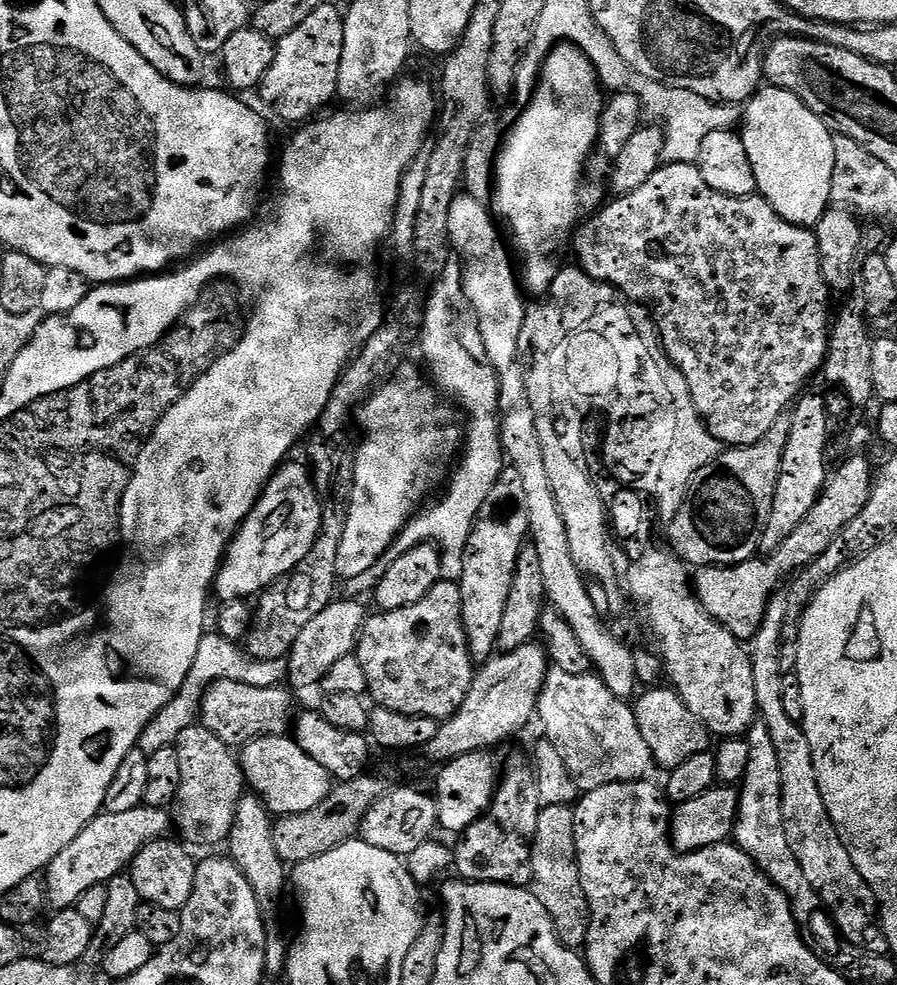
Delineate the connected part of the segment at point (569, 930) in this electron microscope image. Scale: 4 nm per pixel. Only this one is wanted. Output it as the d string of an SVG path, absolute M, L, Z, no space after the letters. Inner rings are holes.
M543 805L532 839L532 883L530 891L542 902L542 910L550 914L556 936L567 948L583 949L590 930L590 906L582 890L578 870L578 854L574 846L573 805Z

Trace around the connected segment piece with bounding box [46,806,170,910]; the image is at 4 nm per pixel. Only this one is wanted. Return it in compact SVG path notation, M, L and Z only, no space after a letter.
M141 806L126 810L126 814L101 811L48 864L46 869L46 900L53 909L71 908L90 890L90 886L107 884L131 865L135 856L150 843L165 839L170 832L170 816L165 809Z

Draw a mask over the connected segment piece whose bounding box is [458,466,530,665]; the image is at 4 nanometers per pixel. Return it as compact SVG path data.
M505 466L502 474L498 474L498 482L494 482L470 530L462 574L458 581L462 594L462 626L468 652L477 665L485 664L497 655L498 630L506 614L506 602L510 598L510 585L514 583L514 566L518 562L518 554L530 540L529 526L530 517L522 478L516 468Z

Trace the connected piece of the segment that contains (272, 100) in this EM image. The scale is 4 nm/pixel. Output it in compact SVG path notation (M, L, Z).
M332 2L318 6L318 10L314 10L306 22L302 22L302 26L290 30L286 38L275 41L274 62L270 62L270 70L266 70L258 89L261 102L270 111L276 112L280 120L298 123L296 125L311 121L324 110L319 108L337 99L338 66L342 62L343 41L344 12L336 9Z

